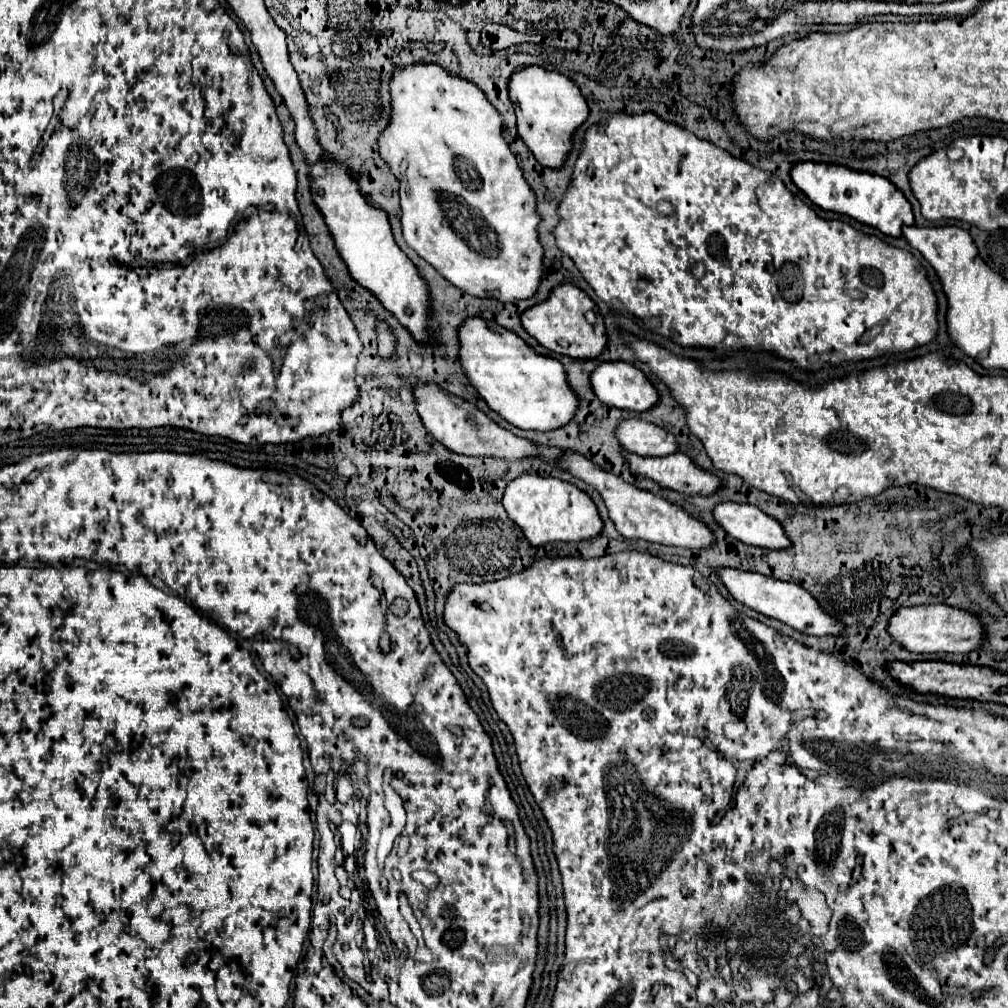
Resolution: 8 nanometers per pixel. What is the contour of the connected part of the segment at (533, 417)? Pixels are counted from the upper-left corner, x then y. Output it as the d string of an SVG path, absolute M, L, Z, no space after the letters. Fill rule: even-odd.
M467 318L459 328L459 340L459 362L471 384L487 406L511 426L523 430L557 430L565 422L571 422L579 408L579 398L567 386L567 374L559 360L537 354L515 332L483 318Z

